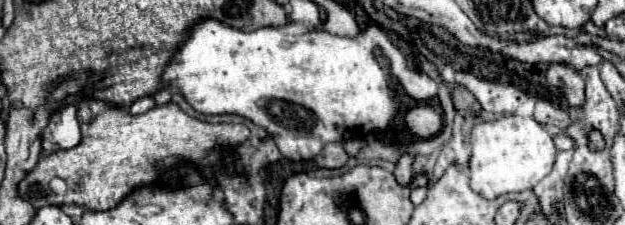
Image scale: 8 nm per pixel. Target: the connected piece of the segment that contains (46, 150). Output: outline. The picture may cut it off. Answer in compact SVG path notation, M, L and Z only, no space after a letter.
M86 84L80 94L66 96L58 108L50 114L48 126L42 130L42 152L40 156L48 156L58 150L70 150L82 142L82 130L78 120L78 102L94 98L94 84Z

